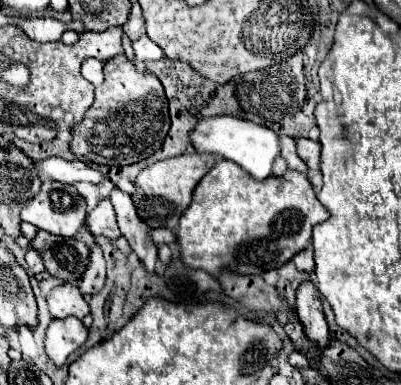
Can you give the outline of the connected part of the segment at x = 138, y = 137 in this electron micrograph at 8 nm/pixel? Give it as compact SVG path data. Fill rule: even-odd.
M117 54L109 58L105 62L103 74L105 74L105 82L99 88L95 88L93 106L89 108L85 120L79 122L73 130L71 152L89 164L97 164L95 160L101 158L105 152L117 158L119 164L115 166L127 166L127 164L135 164L139 160L149 158L153 152L161 148L167 136L167 130L171 126L167 100L165 100L161 82L149 70L139 72L125 54ZM113 118L115 120L121 118L121 126L119 126L121 130L117 130L117 134L115 132L113 134L91 134L97 128L101 128L99 122L109 122Z

